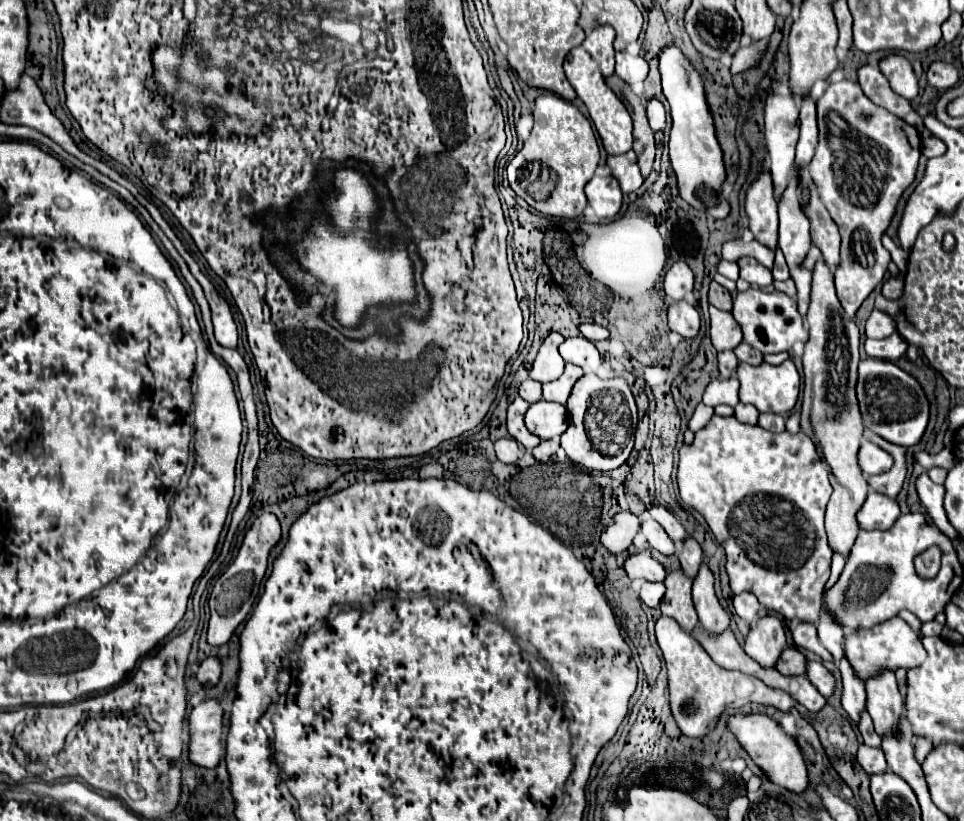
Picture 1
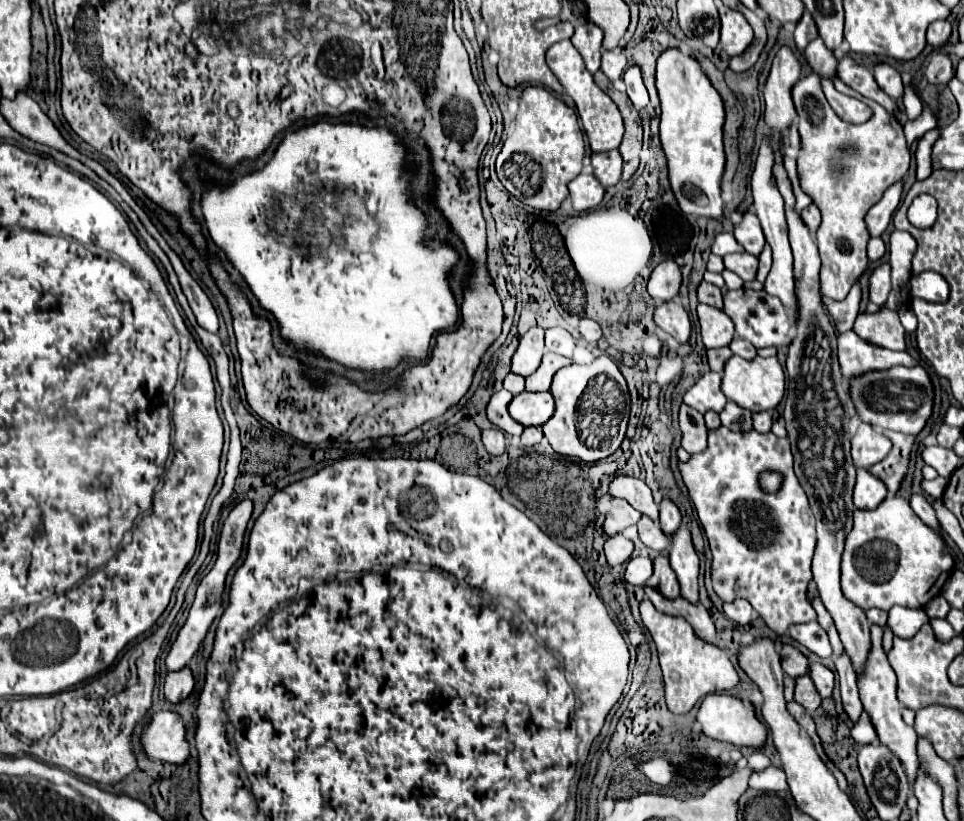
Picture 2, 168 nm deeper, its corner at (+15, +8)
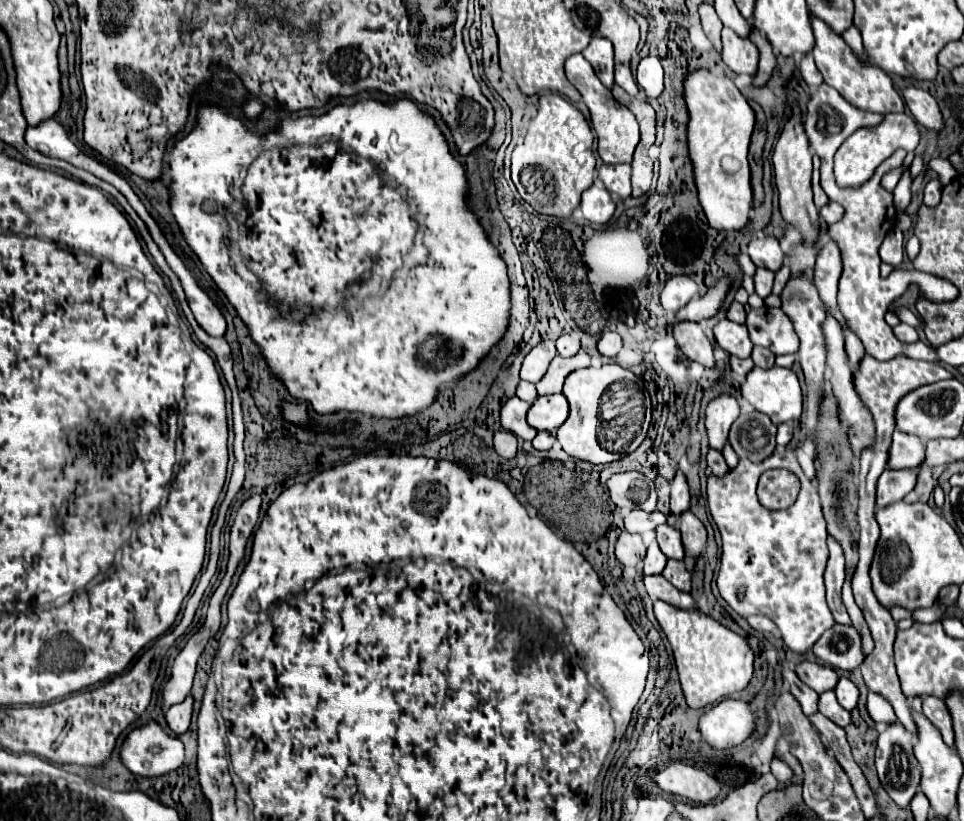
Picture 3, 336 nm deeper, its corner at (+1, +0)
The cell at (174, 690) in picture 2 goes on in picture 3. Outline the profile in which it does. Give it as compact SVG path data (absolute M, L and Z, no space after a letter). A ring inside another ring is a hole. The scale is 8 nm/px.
M187 696L181 704L175 704L175 706L171 706L171 708L165 712L167 726L171 728L171 732L173 732L175 736L181 736L183 732L187 732L189 722L191 722L191 708L193 708L193 698Z

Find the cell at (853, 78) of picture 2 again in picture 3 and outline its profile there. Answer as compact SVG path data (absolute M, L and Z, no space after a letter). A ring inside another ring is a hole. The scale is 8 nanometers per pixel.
M851 26L851 28L847 28L843 34L843 40L857 52L857 54L863 54L863 42L861 42L861 34L859 34L859 30L855 28L855 26Z

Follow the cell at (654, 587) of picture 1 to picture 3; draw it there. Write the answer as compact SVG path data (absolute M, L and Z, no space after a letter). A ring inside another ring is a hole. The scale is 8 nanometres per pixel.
M651 542L643 562L645 562L645 574L661 574L663 566L667 562L667 556L663 556L663 552L661 552L657 542Z

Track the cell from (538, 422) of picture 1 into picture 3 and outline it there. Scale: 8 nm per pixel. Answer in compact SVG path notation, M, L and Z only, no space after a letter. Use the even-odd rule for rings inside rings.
M563 394L539 396L527 414L527 422L537 430L553 432L557 430L569 416L569 404Z

